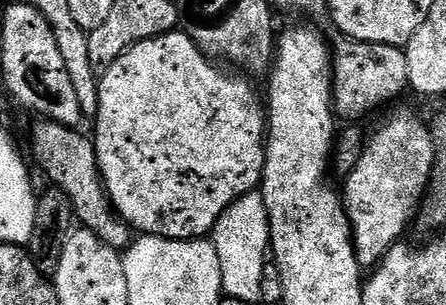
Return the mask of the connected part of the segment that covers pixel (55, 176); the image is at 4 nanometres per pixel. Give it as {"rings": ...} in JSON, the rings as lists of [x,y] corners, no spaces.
{"rings":[[[38,120],[35,123],[30,130],[30,150],[34,153],[35,162],[33,165],[38,165],[54,181],[51,183],[68,196],[81,229],[92,232],[113,250],[125,251],[132,241],[132,228],[123,218],[119,218],[114,203],[110,201],[106,181],[102,179],[98,167],[93,141],[89,137],[85,138],[81,134],[83,131],[73,126],[49,120]]]}

